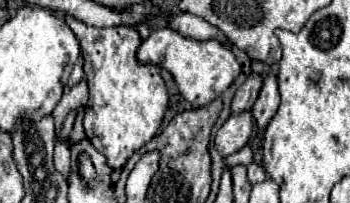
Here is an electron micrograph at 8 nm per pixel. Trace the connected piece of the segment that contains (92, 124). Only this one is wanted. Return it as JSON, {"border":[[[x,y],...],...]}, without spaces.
{"border":[[[66,16],[66,22],[80,40],[84,74],[90,86],[90,100],[86,104],[84,116],[86,136],[94,148],[104,152],[108,164],[114,170],[120,170],[136,150],[140,150],[158,134],[164,112],[168,108],[166,84],[158,66],[144,64],[136,58],[136,52],[142,44],[136,28],[94,28],[72,16]]]}

